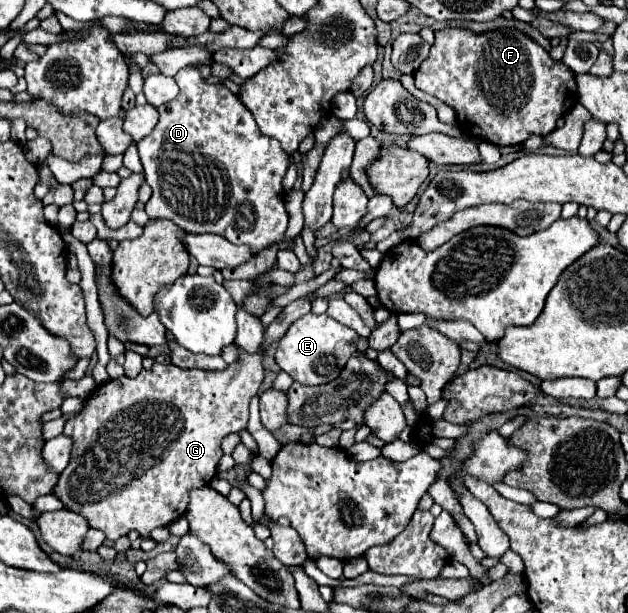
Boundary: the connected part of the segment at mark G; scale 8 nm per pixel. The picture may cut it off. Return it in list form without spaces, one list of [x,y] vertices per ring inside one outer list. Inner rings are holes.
[[[263,349],[259,355],[247,355],[243,351],[239,351],[239,359],[235,363],[231,363],[223,373],[207,373],[207,371],[199,371],[199,369],[179,369],[175,365],[159,365],[155,363],[149,371],[143,369],[143,373],[139,373],[135,379],[129,379],[129,377],[117,377],[117,379],[111,379],[107,381],[105,385],[97,387],[95,393],[89,397],[85,409],[71,417],[65,425],[65,435],[69,435],[73,439],[73,451],[71,451],[71,463],[67,465],[67,469],[59,475],[59,483],[55,487],[55,497],[71,511],[83,515],[89,525],[93,529],[99,529],[105,533],[105,537],[109,541],[117,541],[121,535],[127,535],[129,531],[137,531],[141,537],[149,537],[149,533],[155,529],[155,527],[165,527],[169,525],[171,521],[177,521],[179,517],[183,517],[187,505],[189,505],[189,491],[191,489],[197,489],[197,487],[205,487],[211,483],[211,479],[217,475],[217,465],[219,465],[219,459],[223,457],[223,451],[221,451],[221,439],[229,433],[237,433],[241,429],[247,427],[247,421],[249,421],[249,401],[251,397],[257,393],[261,381],[263,381]]]

